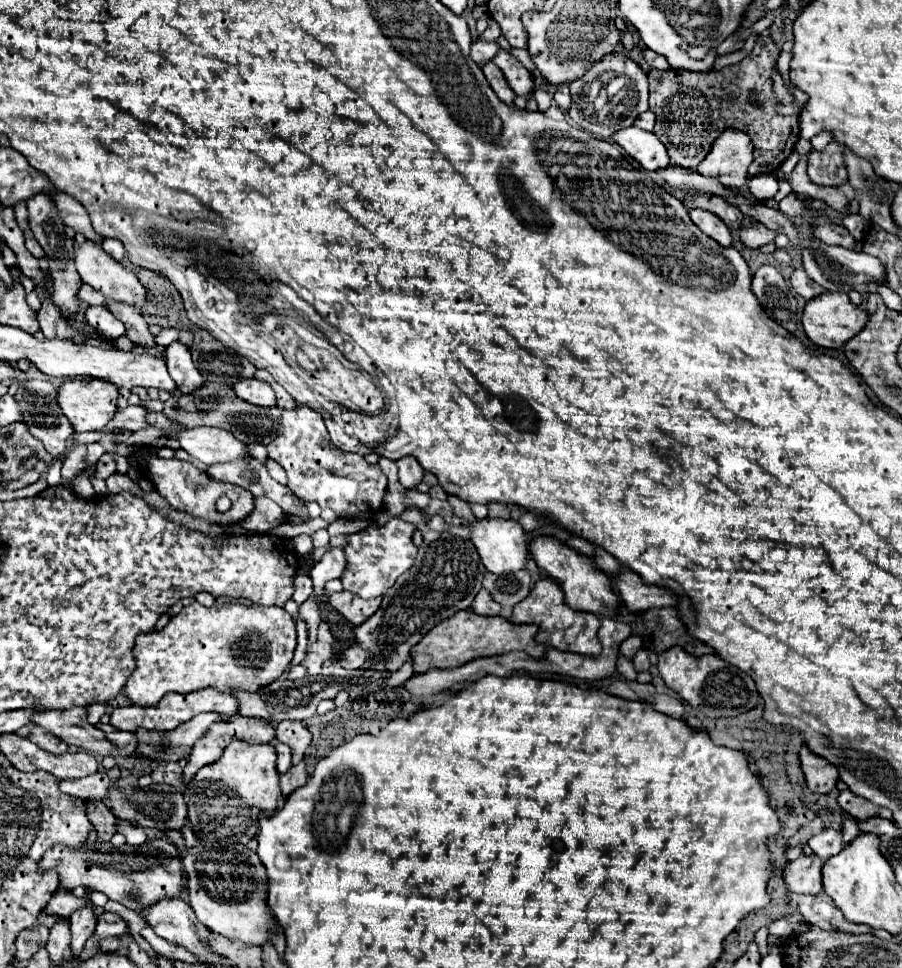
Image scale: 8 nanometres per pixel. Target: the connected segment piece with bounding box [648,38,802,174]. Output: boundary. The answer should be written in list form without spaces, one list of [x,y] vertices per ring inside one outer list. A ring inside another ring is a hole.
[[[758,38],[756,48],[752,50],[752,54],[748,58],[744,58],[742,62],[738,62],[734,66],[726,66],[720,72],[714,72],[714,70],[710,70],[710,72],[680,72],[680,70],[660,72],[660,70],[650,70],[648,72],[650,110],[656,114],[656,120],[658,120],[658,124],[654,126],[654,134],[666,146],[670,162],[674,166],[696,170],[696,166],[710,152],[714,140],[724,130],[736,128],[736,130],[746,132],[752,140],[752,146],[754,146],[754,162],[752,162],[752,170],[748,170],[748,172],[760,174],[760,172],[776,172],[778,170],[778,166],[794,152],[794,146],[800,138],[798,116],[802,112],[802,92],[798,88],[788,88],[790,94],[794,96],[792,104],[780,104],[780,100],[776,98],[776,94],[772,90],[772,68],[778,60],[778,54],[780,52],[770,38]],[[750,92],[758,92],[760,106],[754,106],[754,104],[748,102]]]

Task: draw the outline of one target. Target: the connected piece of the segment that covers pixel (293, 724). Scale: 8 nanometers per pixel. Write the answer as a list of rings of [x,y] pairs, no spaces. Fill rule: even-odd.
[[[284,720],[276,724],[276,736],[278,740],[282,740],[292,748],[292,764],[298,764],[304,758],[304,752],[312,740],[312,734],[308,732],[308,728],[302,722],[292,720]]]

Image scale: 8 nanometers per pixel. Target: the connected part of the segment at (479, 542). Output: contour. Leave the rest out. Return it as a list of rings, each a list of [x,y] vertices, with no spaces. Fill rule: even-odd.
[[[482,518],[470,524],[470,542],[488,572],[504,574],[522,570],[526,562],[526,536],[516,520]]]

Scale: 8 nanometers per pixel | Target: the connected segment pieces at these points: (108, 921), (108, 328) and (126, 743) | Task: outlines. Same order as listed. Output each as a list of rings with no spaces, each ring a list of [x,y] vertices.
[[[104,912],[102,916],[98,916],[98,928],[92,936],[92,942],[98,944],[102,938],[108,936],[122,936],[122,934],[130,934],[128,924],[124,922],[124,918],[120,914],[108,914]]]
[[[88,306],[86,308],[86,322],[110,338],[120,338],[126,334],[124,324],[106,306]]]
[[[110,732],[110,734],[106,734],[106,738],[120,750],[120,756],[126,758],[126,756],[134,754],[136,740],[134,740],[132,732]]]

